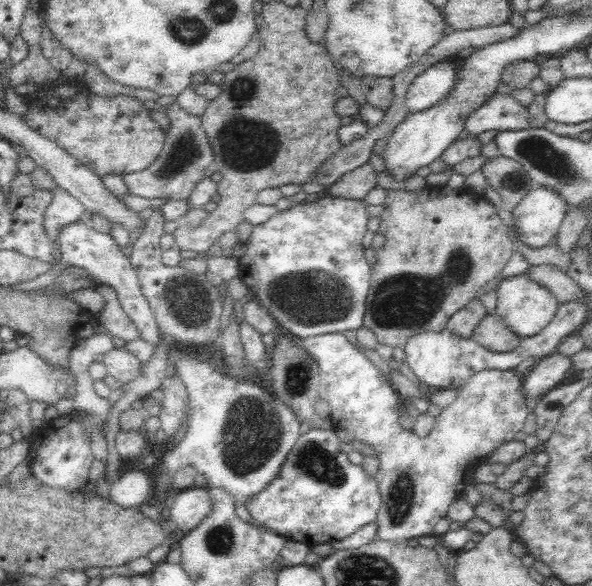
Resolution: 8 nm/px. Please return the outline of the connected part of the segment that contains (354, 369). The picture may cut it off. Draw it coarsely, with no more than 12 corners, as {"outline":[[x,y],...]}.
{"outline":[[342,332],[298,338],[334,428],[376,449],[376,540],[434,536],[524,426],[524,374],[488,369],[420,438]]}

